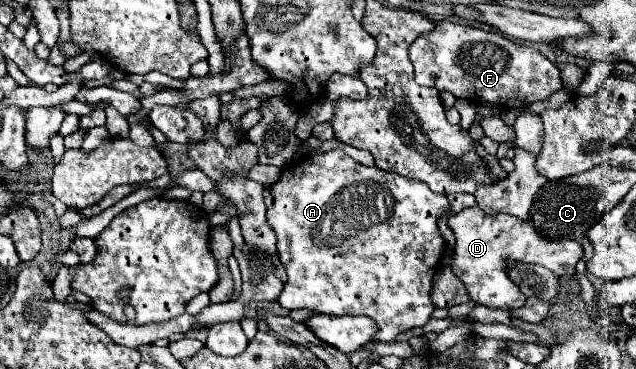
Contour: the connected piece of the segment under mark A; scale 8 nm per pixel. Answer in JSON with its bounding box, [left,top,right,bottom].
[268,150,448,342]

